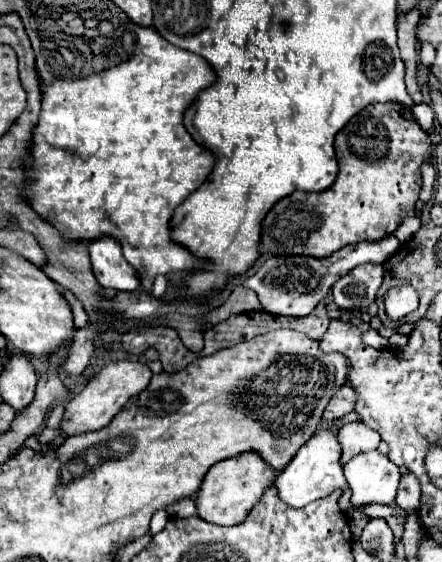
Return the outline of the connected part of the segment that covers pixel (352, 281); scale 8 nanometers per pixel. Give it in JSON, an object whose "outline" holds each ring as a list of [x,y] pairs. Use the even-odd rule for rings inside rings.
{"outline":[[[380,264],[356,266],[332,286],[334,302],[342,310],[352,310],[356,308],[356,304],[358,308],[368,308],[376,298],[376,292],[382,284],[382,276],[384,268]]]}

